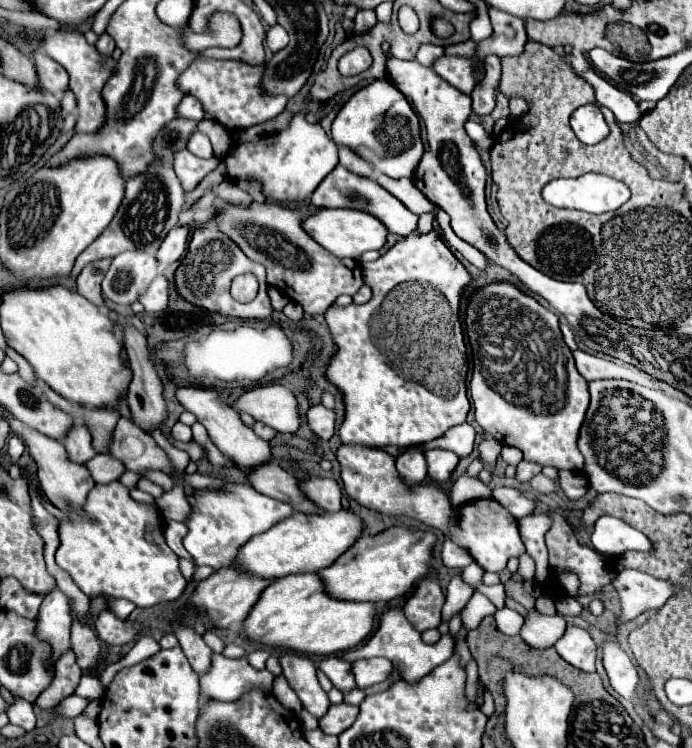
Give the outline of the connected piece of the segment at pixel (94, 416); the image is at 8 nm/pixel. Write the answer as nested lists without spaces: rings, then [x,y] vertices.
[[[44,386],[44,394],[46,398],[60,410],[64,410],[66,414],[70,414],[74,420],[78,420],[80,424],[86,424],[86,428],[92,434],[94,440],[94,450],[98,454],[110,454],[110,440],[112,440],[112,430],[120,418],[118,412],[108,412],[108,410],[90,410],[90,408],[82,408],[78,404],[66,402],[64,398],[60,398],[56,392],[52,392],[48,386]]]

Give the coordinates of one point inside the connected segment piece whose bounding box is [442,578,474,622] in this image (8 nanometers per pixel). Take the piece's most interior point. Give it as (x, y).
(458, 594)

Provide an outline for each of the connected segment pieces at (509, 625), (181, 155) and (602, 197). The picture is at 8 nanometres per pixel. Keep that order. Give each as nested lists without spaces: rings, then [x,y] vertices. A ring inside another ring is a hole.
[[[510,608],[498,610],[494,614],[494,618],[496,618],[496,624],[498,624],[498,630],[506,636],[516,636],[520,632],[520,628],[524,626],[524,618]]]
[[[180,150],[178,154],[174,154],[174,170],[186,192],[190,192],[216,166],[218,166],[218,158],[204,160],[204,158],[194,156],[188,150]]]
[[[590,172],[590,174],[578,176],[578,178],[552,180],[550,184],[546,184],[542,188],[542,198],[556,208],[574,208],[574,210],[582,210],[582,212],[590,212],[590,214],[604,214],[610,210],[618,210],[630,198],[630,190],[620,180]]]

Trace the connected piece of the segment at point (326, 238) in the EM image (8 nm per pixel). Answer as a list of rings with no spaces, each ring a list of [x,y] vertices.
[[[324,208],[318,214],[306,218],[302,226],[330,254],[338,258],[354,258],[354,260],[366,250],[380,250],[386,244],[386,236],[388,236],[386,226],[378,218],[374,218],[368,212],[352,210],[352,208],[336,208],[336,210]]]

